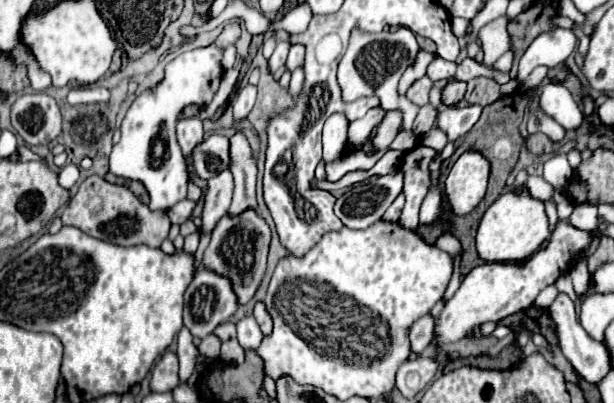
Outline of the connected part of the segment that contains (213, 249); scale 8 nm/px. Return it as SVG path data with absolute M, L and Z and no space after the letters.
M246 209L244 213L234 215L234 217L226 213L212 229L210 245L204 251L202 267L222 277L228 277L238 297L238 305L246 305L256 295L264 279L268 245L270 245L270 227L256 209Z

